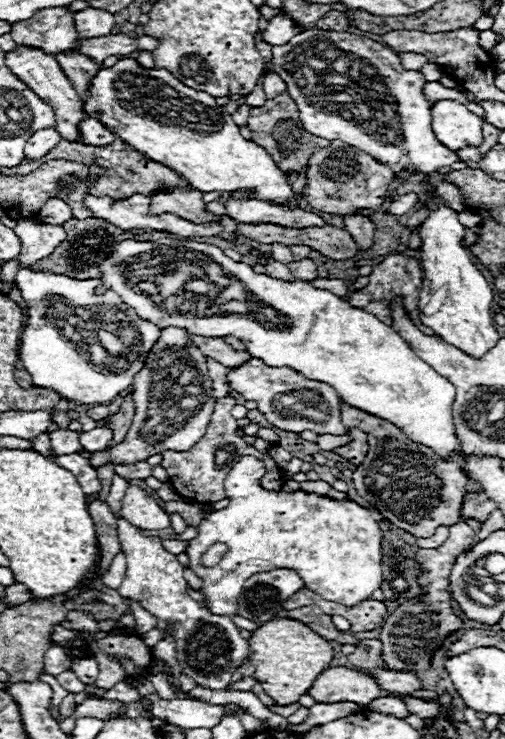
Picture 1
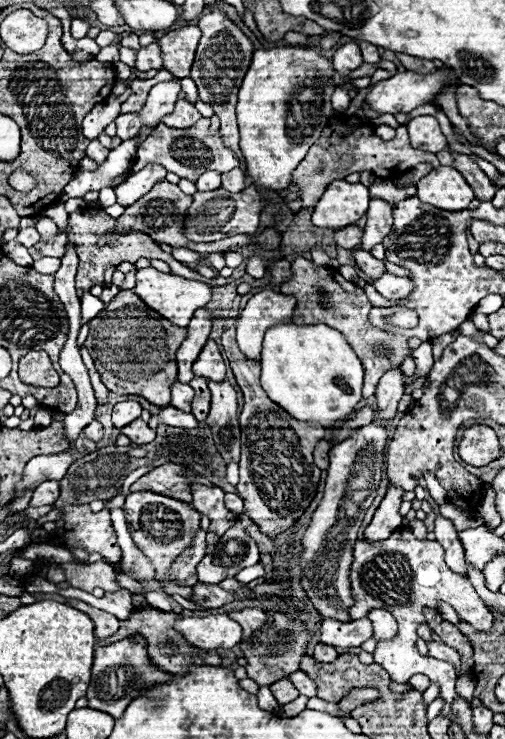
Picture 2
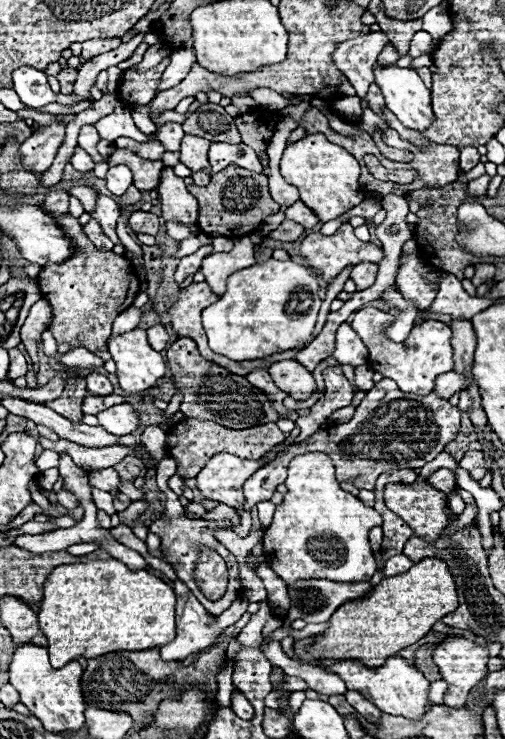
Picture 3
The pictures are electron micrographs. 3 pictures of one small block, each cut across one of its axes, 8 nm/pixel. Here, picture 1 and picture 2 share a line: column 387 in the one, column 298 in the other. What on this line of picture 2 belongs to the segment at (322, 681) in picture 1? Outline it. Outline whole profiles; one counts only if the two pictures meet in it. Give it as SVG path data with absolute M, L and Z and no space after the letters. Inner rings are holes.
M282 678L282 680L274 682L274 684L270 684L270 690L272 690L274 698L278 700L278 704L288 704L288 702L292 702L292 700L296 700L300 696L300 692L296 692L290 678Z

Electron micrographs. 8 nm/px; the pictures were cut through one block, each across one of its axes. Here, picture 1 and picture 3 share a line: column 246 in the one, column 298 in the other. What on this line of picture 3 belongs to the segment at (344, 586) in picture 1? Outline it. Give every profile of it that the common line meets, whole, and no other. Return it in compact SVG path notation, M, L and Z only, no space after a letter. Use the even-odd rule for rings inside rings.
M308 452L296 456L288 466L286 480L286 496L280 506L276 506L276 514L272 524L266 528L262 544L266 562L272 570L286 582L294 584L302 578L328 578L334 582L368 582L376 572L376 558L370 548L368 534L374 526L382 526L382 516L360 502L356 496L344 492L334 476L334 464L322 452Z

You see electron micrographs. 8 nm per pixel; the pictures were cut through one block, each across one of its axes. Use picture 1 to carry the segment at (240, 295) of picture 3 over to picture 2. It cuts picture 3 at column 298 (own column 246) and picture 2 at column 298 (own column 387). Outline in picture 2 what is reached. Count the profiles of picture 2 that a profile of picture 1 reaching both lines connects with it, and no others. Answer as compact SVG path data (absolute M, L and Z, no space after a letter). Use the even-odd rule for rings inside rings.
M276 324L268 328L262 344L260 368L260 382L268 398L302 422L318 422L324 428L334 428L356 410L360 400L364 380L362 362L342 332L326 324Z

